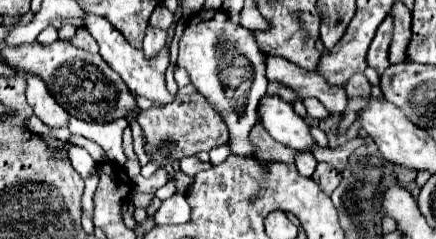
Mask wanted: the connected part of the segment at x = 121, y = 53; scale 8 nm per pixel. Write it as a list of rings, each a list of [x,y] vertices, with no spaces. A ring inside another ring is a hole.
[[[86,16],[84,26],[88,28],[88,32],[100,44],[100,56],[108,62],[110,68],[114,68],[122,76],[122,80],[128,84],[132,94],[144,96],[144,98],[148,98],[148,100],[152,100],[160,106],[174,102],[174,94],[170,94],[168,88],[166,88],[166,68],[170,66],[170,44],[166,44],[154,58],[146,58],[142,54],[142,50],[132,48],[126,42],[126,38],[108,20],[104,20],[100,16]]]

